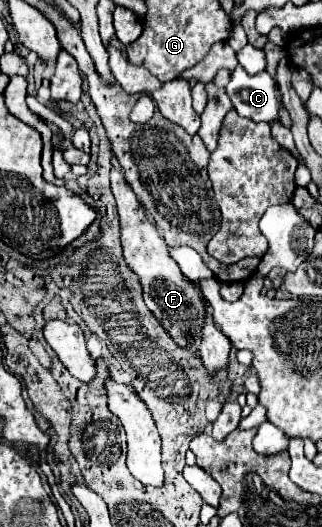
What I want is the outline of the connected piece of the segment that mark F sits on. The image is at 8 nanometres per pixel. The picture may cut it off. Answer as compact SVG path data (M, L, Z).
M117 167L111 169L111 189L117 201L119 219L121 219L123 257L125 257L125 263L133 269L133 273L139 277L139 283L143 289L143 301L147 309L155 315L155 319L161 323L161 327L171 335L171 339L179 347L199 349L199 329L203 329L203 313L207 309L199 283L189 281L181 273L179 265L169 257L169 247L165 239L157 233L157 227L149 221L133 189L127 185L123 173Z

